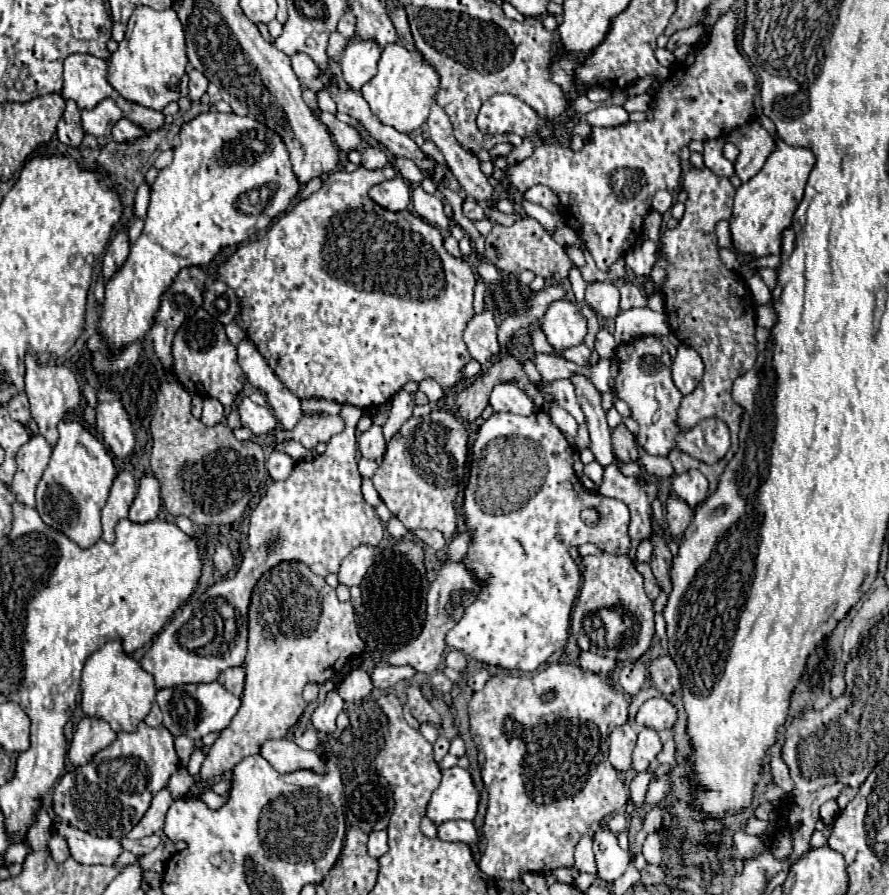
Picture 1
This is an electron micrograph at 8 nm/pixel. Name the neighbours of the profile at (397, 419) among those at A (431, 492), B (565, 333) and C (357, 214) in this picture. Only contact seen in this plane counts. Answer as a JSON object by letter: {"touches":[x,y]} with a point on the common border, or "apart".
{"A":{"touches":[399,429]},"B":"apart","C":{"touches":[396,392]}}

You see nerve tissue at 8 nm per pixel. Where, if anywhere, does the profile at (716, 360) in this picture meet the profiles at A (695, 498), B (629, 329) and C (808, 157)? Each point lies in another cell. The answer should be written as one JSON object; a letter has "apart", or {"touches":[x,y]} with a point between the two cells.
{"A":{"touches":[701,474]},"B":{"touches":[668,322]},"C":{"touches":[733,204]}}

